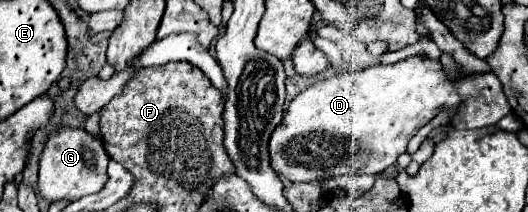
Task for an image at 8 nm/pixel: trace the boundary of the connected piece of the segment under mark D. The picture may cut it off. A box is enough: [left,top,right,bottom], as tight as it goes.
[269,55,511,181]

